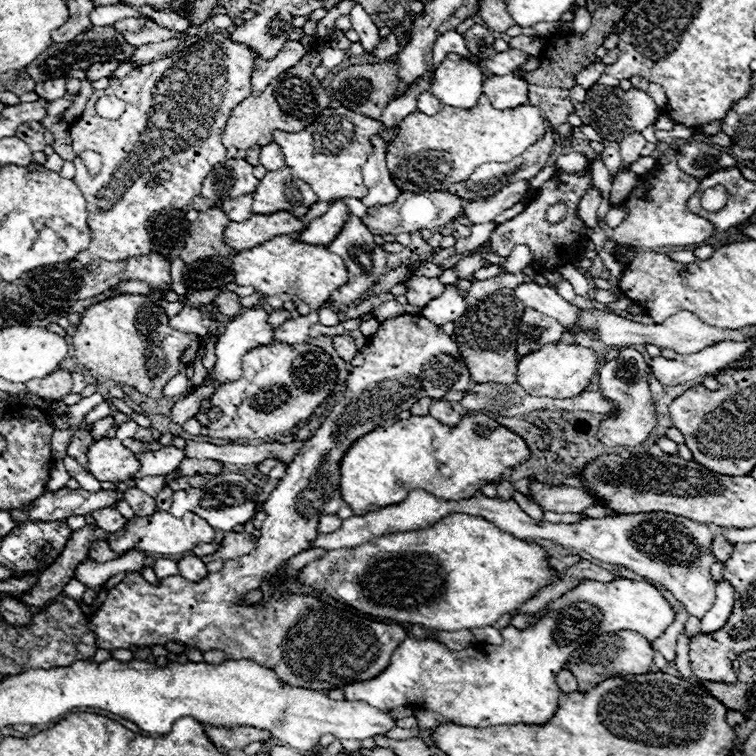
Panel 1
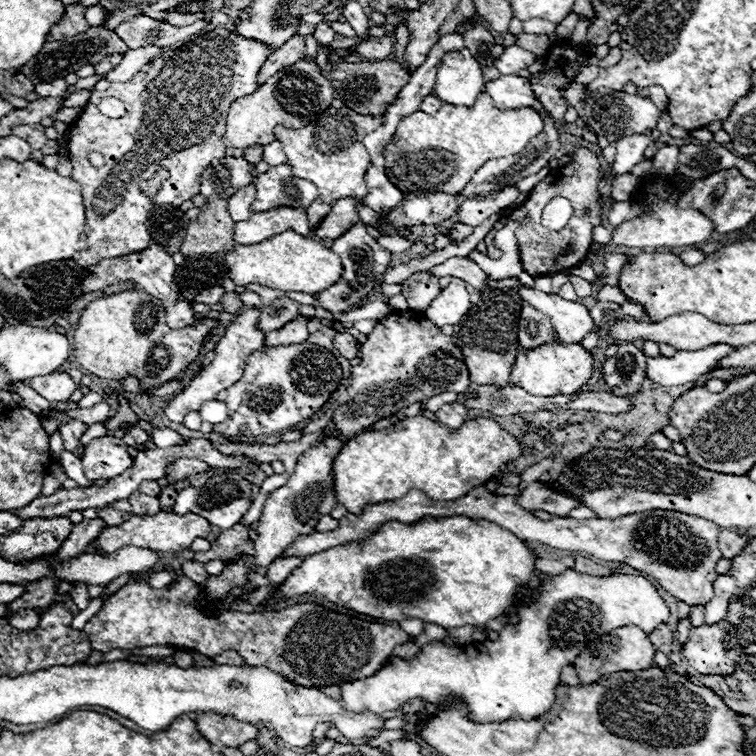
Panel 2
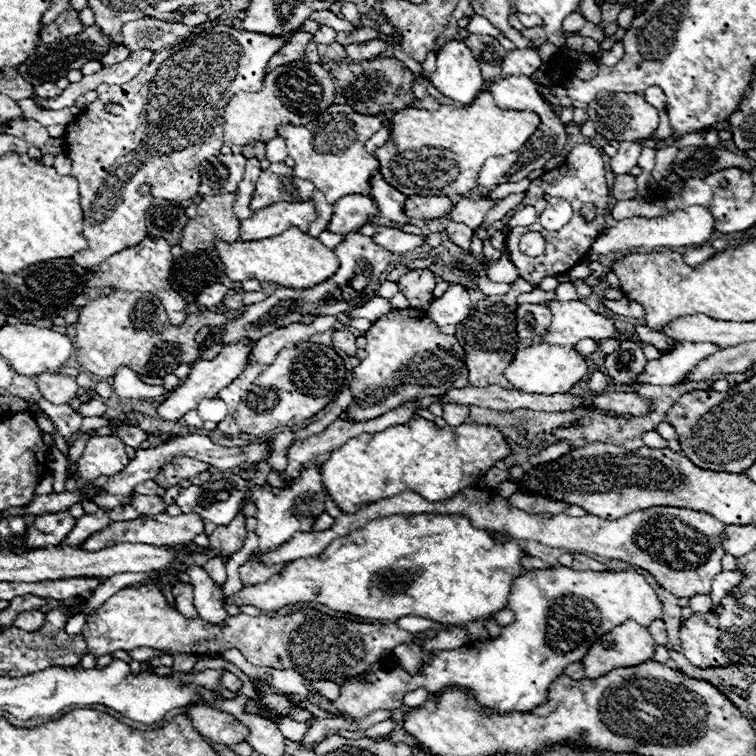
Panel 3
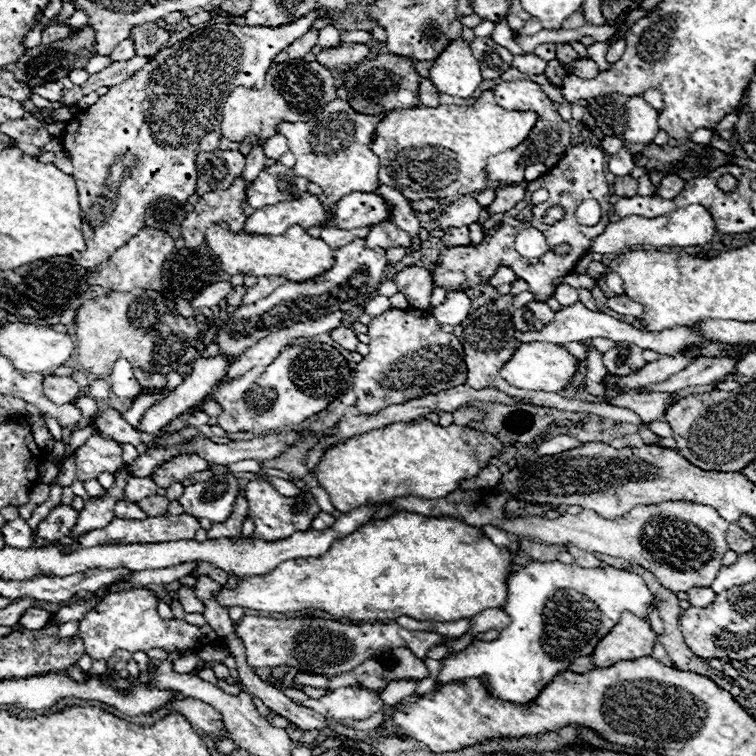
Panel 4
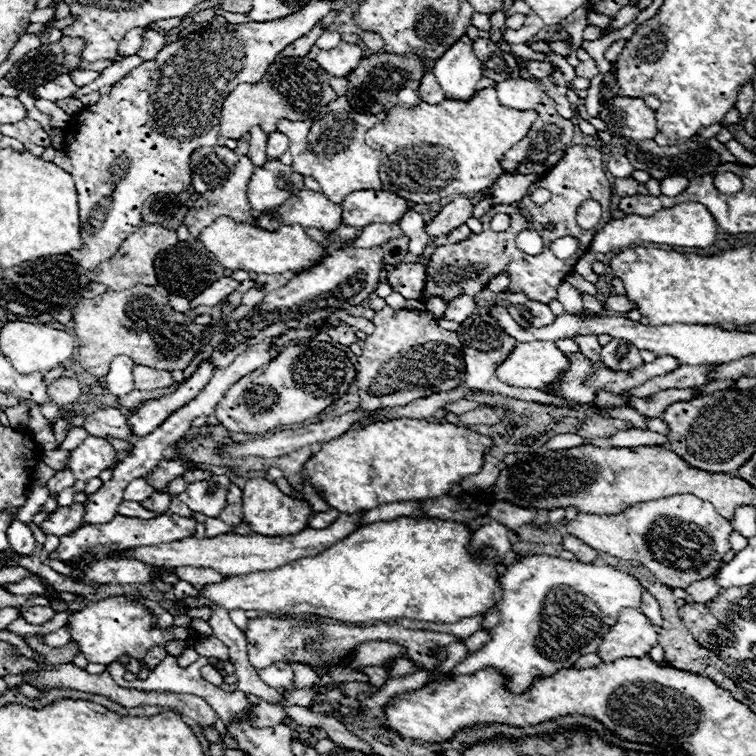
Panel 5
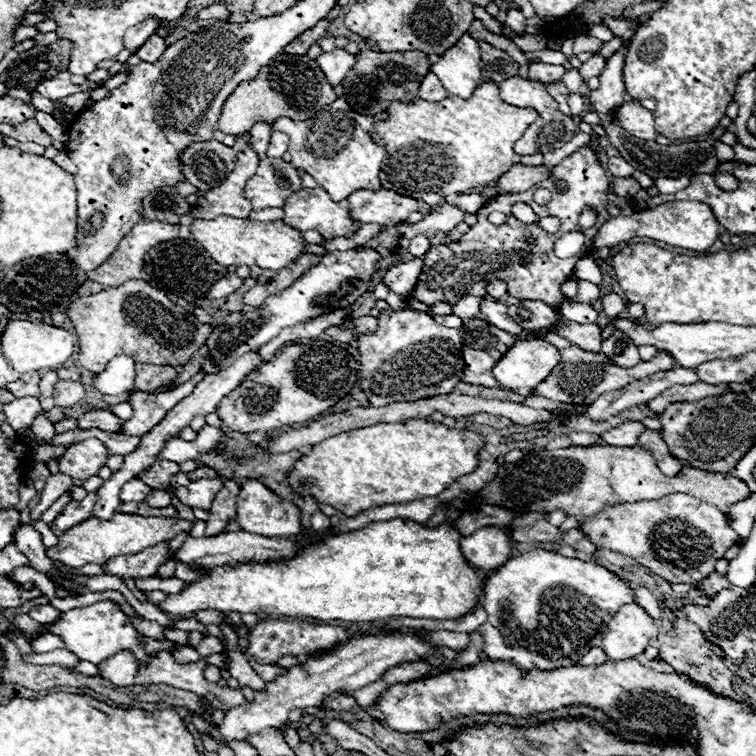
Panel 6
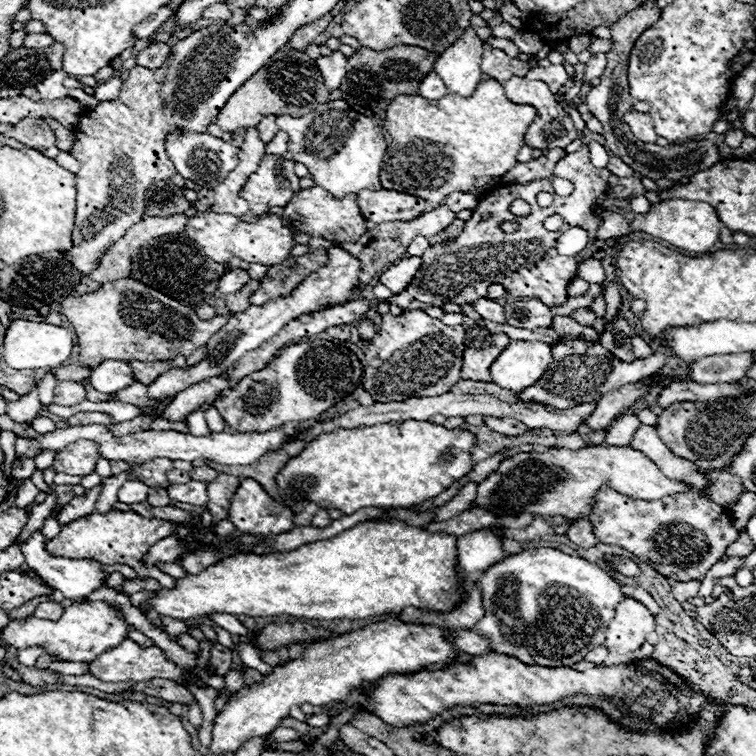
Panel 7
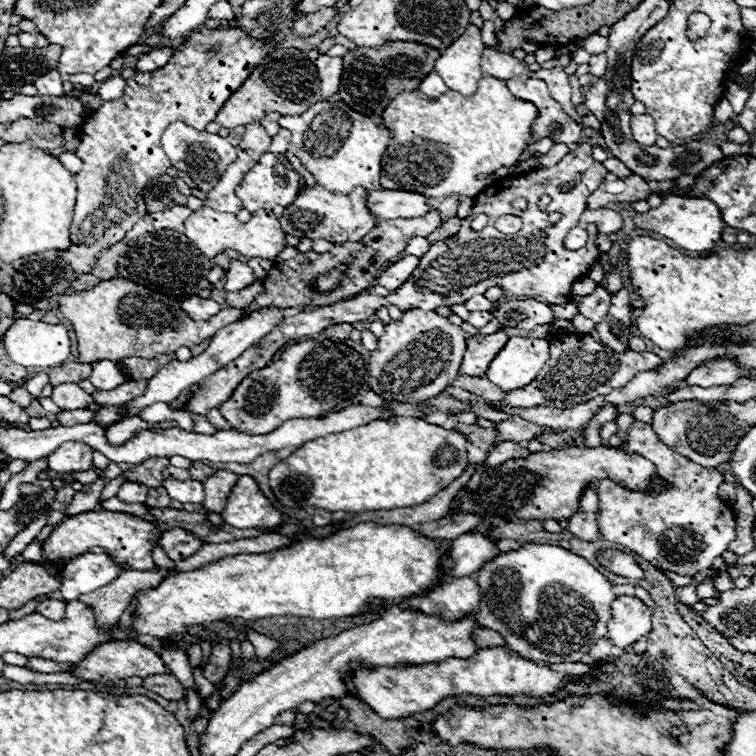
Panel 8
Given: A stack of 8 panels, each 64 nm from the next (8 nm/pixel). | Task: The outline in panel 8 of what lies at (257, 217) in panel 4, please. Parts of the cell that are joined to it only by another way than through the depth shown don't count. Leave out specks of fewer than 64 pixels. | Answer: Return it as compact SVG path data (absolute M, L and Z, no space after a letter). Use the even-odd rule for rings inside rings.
M322 186L306 188L296 196L296 202L286 208L282 216L282 228L298 238L324 238L328 242L356 242L364 238L372 228L376 228L378 220L366 206L366 190L362 186L354 188L350 194L336 194Z

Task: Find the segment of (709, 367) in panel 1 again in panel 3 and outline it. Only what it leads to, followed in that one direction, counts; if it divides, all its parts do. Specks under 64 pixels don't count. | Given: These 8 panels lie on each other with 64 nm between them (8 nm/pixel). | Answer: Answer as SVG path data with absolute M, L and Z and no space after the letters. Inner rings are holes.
M684 342L678 344L670 354L662 354L658 360L650 360L642 374L638 374L638 384L658 384L658 386L672 386L680 382L680 378L692 370L702 358L708 358L720 350L708 342Z

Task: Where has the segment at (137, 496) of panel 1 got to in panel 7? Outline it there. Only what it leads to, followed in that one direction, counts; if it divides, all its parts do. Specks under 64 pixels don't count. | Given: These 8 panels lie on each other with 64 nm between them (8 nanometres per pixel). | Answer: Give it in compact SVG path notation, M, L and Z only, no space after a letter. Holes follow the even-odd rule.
M150 488L146 502L152 504L152 506L168 506L172 500L168 498L166 488Z

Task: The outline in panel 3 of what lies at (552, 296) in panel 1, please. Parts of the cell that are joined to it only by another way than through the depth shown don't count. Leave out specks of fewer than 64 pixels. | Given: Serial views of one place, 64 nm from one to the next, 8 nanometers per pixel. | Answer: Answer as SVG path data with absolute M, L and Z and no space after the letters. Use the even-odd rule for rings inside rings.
M554 300L548 302L554 318L548 326L546 334L542 336L542 342L546 344L576 344L582 338L618 338L628 336L626 332L618 332L618 328L598 312L592 312L584 302L572 300L572 302L560 302Z

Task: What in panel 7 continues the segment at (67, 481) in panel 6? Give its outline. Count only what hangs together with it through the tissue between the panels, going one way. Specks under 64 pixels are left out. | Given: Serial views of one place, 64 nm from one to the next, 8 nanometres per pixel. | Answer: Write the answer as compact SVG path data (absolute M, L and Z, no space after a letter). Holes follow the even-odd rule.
M48 494L48 496L44 498L44 502L40 502L38 506L32 508L32 514L30 514L28 524L24 526L24 530L20 532L20 536L14 540L16 546L22 546L22 544L24 544L36 530L42 530L46 518L48 518L50 512L54 510L54 504L56 504L56 496L54 496L54 494Z

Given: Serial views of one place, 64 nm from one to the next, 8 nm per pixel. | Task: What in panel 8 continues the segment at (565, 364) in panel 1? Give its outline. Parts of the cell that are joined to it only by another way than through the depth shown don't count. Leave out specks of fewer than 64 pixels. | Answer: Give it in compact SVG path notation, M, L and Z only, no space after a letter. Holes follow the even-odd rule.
M512 336L500 354L490 362L486 378L502 390L516 390L532 382L548 362L550 344L542 338Z

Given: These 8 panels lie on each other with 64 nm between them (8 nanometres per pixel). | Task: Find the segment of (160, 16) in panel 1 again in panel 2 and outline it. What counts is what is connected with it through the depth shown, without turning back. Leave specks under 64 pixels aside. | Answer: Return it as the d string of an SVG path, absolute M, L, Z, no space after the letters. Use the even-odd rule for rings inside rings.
M168 12L164 16L164 22L168 24L176 24L176 26L190 26L198 20L204 20L206 16L204 14L178 14L178 12Z

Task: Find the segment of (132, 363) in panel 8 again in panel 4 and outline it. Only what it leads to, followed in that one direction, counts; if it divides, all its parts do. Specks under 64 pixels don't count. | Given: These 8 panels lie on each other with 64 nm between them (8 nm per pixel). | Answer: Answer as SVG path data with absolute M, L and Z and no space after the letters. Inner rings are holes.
M134 368L134 376L142 388L166 388L166 384L168 384L164 374L150 374L140 368Z

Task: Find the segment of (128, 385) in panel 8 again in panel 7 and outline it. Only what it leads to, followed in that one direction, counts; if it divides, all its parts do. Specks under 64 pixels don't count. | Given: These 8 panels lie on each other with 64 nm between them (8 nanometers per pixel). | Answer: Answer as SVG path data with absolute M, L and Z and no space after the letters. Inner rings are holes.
M134 382L128 388L122 388L116 394L110 394L110 400L134 404L134 406L142 406L142 408L152 406L152 402L148 402L148 396L146 396L146 386L140 382Z

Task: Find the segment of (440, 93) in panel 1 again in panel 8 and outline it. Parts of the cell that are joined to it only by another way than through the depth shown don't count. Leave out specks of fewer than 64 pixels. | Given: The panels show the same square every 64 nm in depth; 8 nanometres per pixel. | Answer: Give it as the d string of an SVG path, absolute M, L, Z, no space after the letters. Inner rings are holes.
M470 24L466 32L448 46L436 60L436 72L450 90L464 96L472 96L478 88L478 80L484 76L480 60L484 52L480 28Z

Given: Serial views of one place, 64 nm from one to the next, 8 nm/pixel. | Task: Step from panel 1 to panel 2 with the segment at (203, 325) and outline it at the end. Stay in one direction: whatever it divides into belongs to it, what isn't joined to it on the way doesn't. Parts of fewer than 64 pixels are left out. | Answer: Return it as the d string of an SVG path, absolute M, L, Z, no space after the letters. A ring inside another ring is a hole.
M150 242L148 248L144 248L142 252L132 252L128 256L118 256L118 258L110 258L104 262L98 262L96 266L88 268L88 274L84 276L84 290L94 292L94 290L102 290L110 284L118 284L118 282L132 282L138 290L144 290L148 294L152 294L154 298L162 300L164 308L166 308L166 322L172 328L184 328L190 326L194 322L194 310L190 306L188 300L184 300L174 284L174 262L172 256L156 242Z

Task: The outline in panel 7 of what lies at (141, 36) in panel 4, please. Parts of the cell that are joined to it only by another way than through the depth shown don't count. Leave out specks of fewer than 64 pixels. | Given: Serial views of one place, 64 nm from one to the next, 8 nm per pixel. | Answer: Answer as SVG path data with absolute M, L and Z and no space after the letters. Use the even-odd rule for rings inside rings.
M158 42L158 44L150 44L150 46L146 46L144 50L140 50L138 56L136 56L136 60L138 60L138 66L156 70L156 68L164 66L164 62L166 62L166 58L168 58L170 54L172 54L170 46Z

